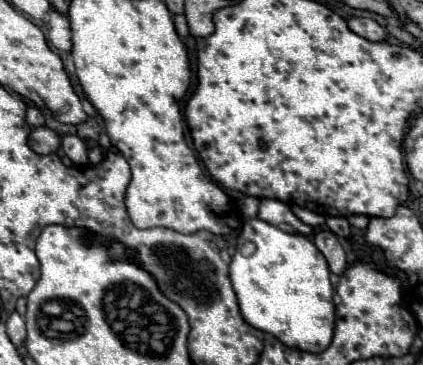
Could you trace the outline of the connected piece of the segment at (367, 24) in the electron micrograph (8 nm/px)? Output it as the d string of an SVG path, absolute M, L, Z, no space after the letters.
M350 17L346 19L348 23L348 29L354 31L356 35L368 39L368 41L384 41L386 37L386 31L384 27L380 27L374 19L368 19L368 17Z

